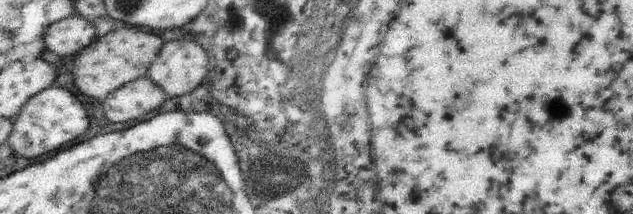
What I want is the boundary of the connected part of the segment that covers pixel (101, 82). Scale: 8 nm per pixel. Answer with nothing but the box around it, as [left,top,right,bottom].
[73,27,165,102]

